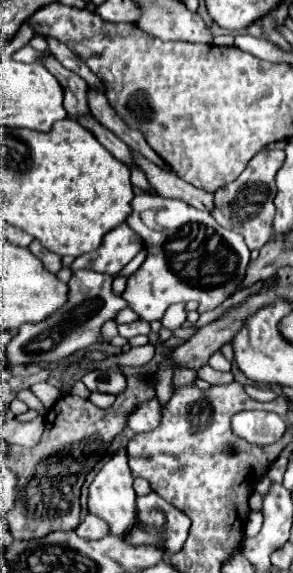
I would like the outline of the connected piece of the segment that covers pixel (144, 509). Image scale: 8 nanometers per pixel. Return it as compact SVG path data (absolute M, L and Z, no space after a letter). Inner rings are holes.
M150 493L136 499L136 527L124 537L130 545L156 545L164 549L164 555L174 555L182 549L190 519L164 501L160 495Z

